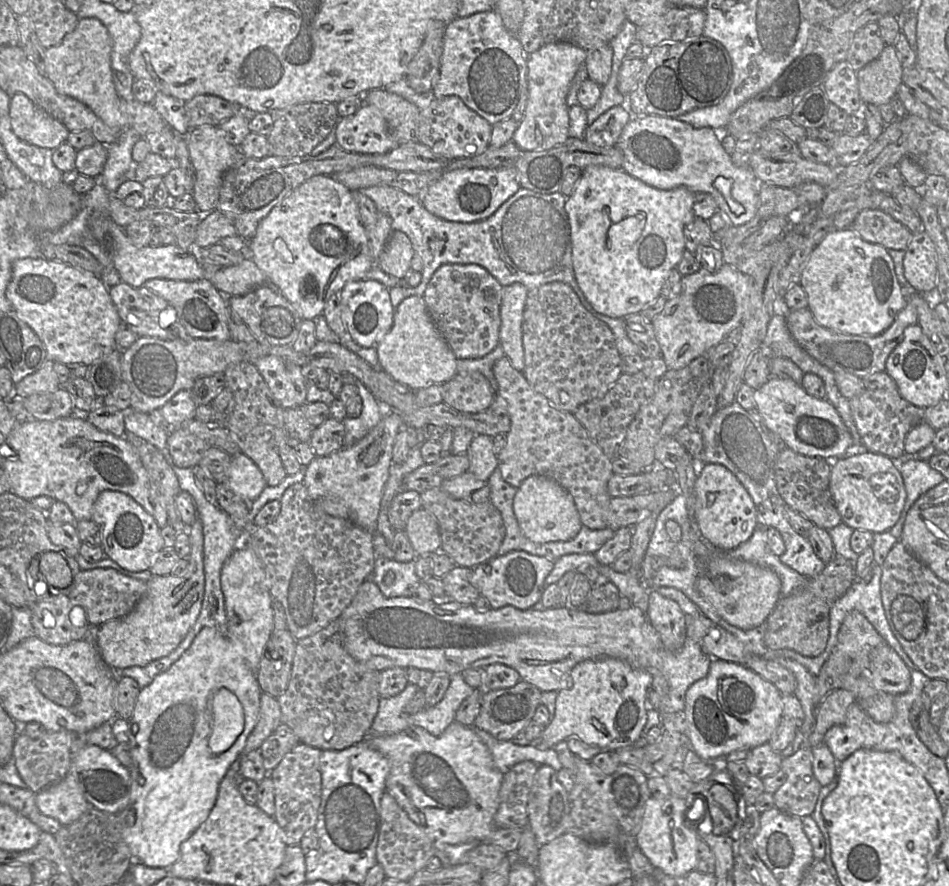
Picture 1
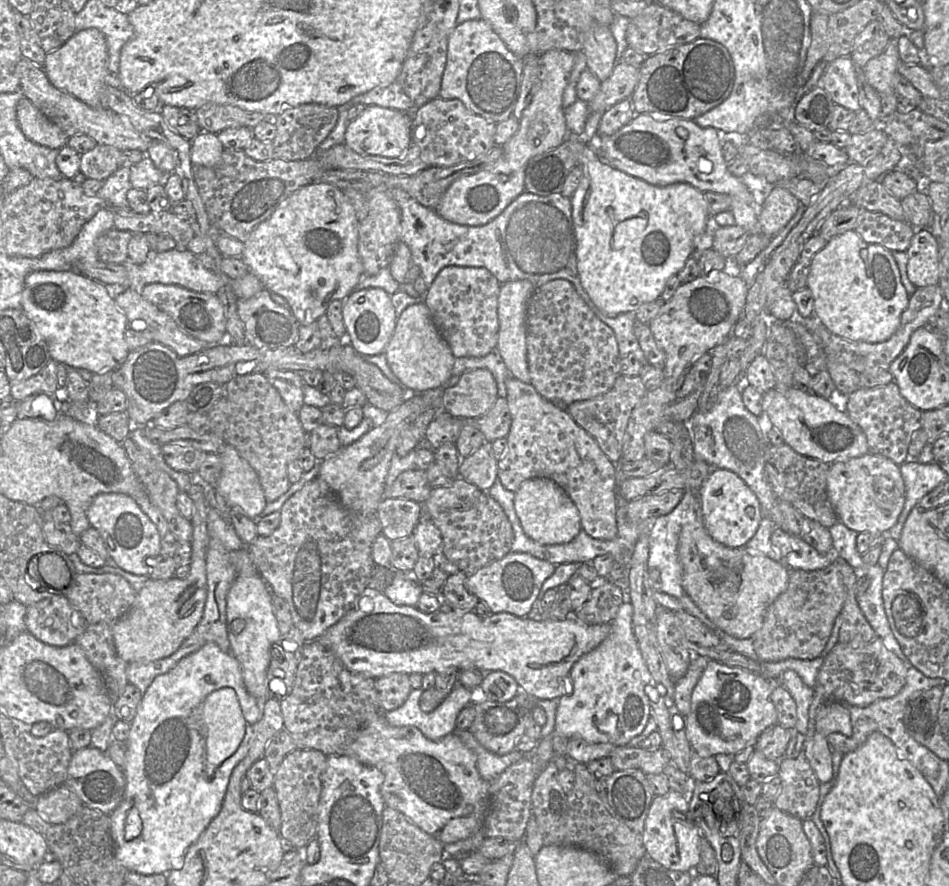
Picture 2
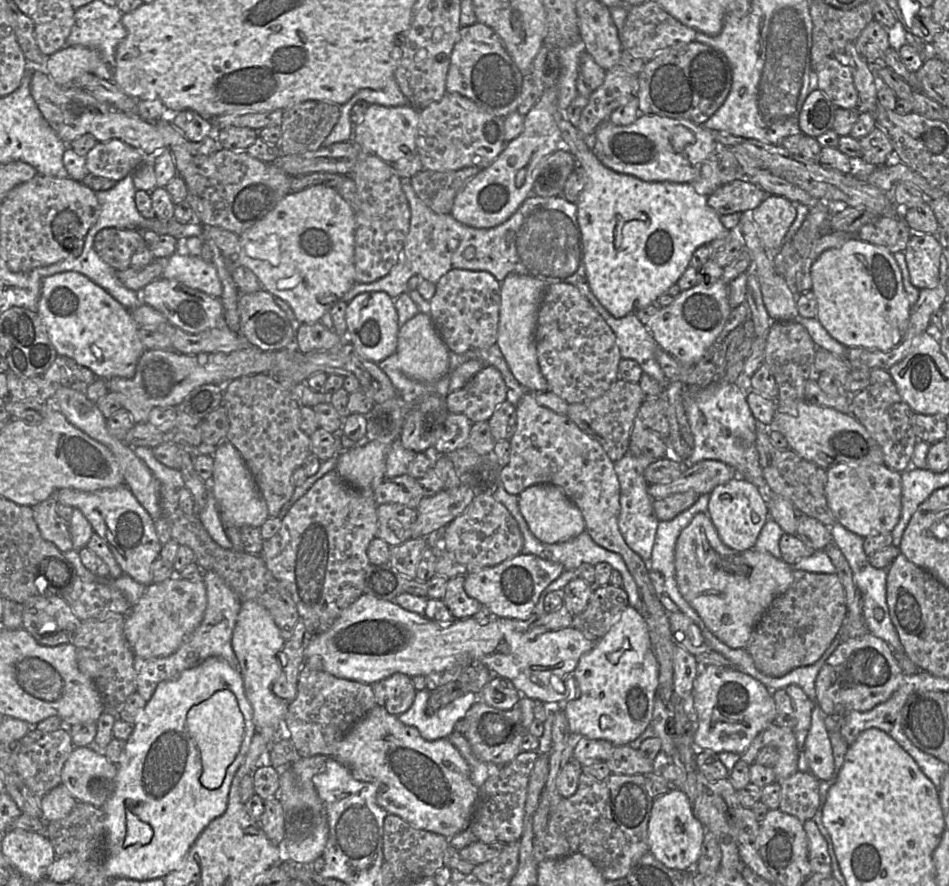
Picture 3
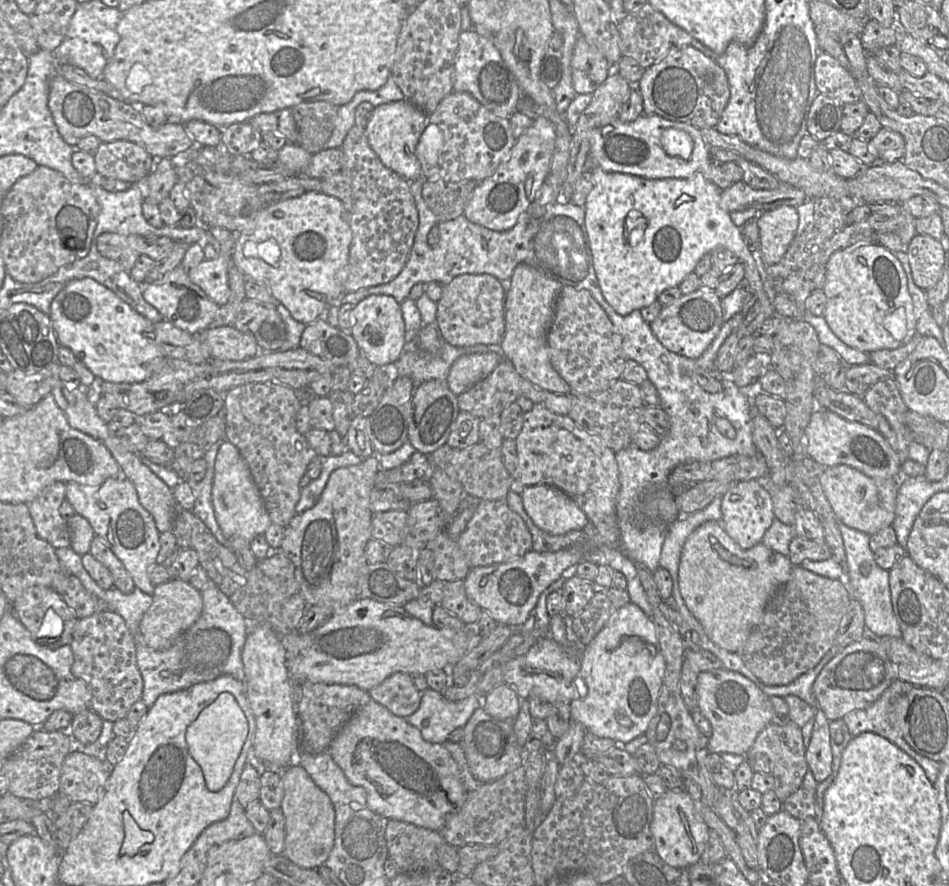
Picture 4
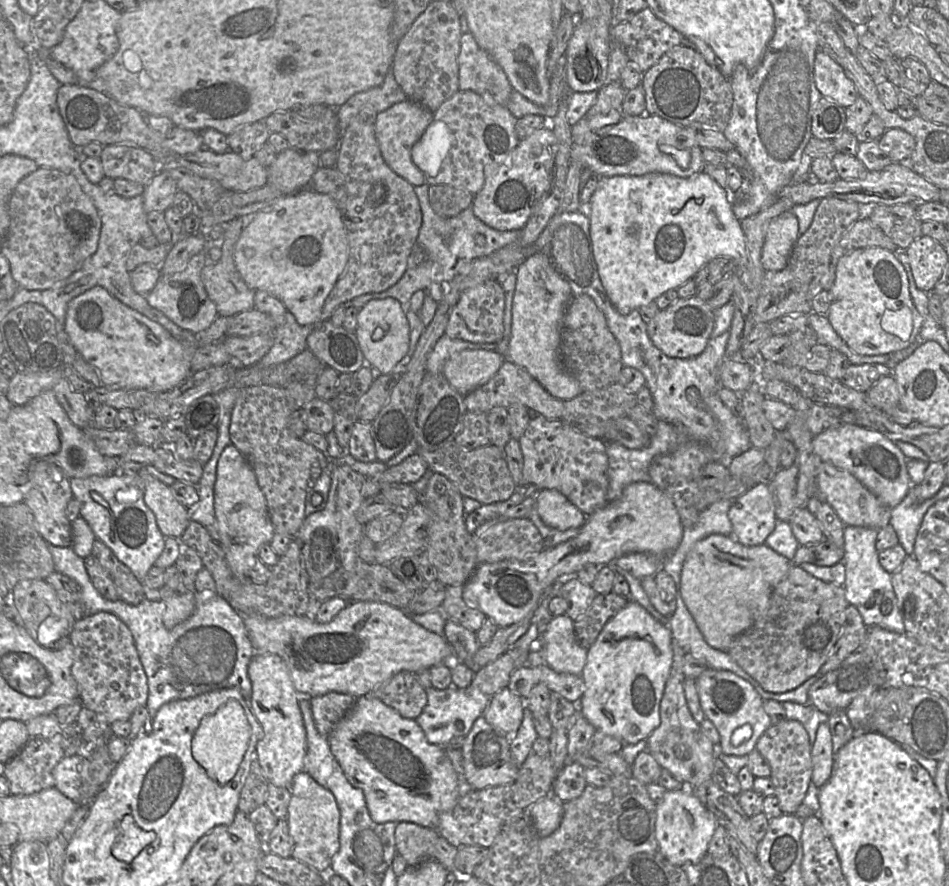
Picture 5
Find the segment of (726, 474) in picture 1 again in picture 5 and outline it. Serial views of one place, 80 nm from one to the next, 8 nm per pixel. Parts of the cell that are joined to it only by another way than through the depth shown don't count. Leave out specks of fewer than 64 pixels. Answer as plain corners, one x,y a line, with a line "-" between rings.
754,484
733,499
728,517
732,524
732,536
739,543
745,546
764,544
777,520
768,484

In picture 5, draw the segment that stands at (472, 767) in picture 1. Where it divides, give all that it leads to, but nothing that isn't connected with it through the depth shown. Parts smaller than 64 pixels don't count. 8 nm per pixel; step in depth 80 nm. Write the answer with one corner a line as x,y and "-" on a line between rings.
373,693
366,694
356,699
351,709
343,716
343,718
335,725
328,736
331,753
337,760
343,770
348,782
355,788
360,788
365,796
366,806
370,813
370,817
376,823
386,822
411,822
422,827
437,829
439,816
441,813
452,809
459,797
456,772
448,758
445,747
431,744
425,737
424,732
414,719
402,717
395,709
384,704

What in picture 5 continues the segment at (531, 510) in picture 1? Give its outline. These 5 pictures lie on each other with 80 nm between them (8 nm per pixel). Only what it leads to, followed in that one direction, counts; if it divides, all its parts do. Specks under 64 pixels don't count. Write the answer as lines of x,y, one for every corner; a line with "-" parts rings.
532,488
527,494
534,494
537,512
547,526
580,529
586,521
586,515
555,489

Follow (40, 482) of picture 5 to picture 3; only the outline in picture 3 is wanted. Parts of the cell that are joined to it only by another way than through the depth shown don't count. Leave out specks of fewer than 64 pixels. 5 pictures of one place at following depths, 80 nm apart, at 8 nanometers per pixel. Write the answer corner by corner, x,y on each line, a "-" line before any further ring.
55,491
32,509
42,538
55,544
60,551
66,552
73,549
73,543
69,525
57,514
58,504

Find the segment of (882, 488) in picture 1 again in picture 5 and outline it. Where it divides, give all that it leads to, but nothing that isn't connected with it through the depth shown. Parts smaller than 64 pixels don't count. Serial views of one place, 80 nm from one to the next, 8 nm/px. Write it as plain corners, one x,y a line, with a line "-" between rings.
819,462
817,490
836,512
845,526
880,529
890,524
891,509
884,506
875,495
863,486
852,474
827,462

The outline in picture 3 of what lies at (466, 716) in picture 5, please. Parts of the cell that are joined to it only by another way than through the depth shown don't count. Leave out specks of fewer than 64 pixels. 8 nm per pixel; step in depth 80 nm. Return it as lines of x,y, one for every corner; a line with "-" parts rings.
423,689
416,692
412,706
398,719
407,726
418,729
422,738
434,741
448,738
454,732
455,723
465,718
467,711
475,702
483,702
478,693
467,693
438,709
433,714
427,713
430,691

